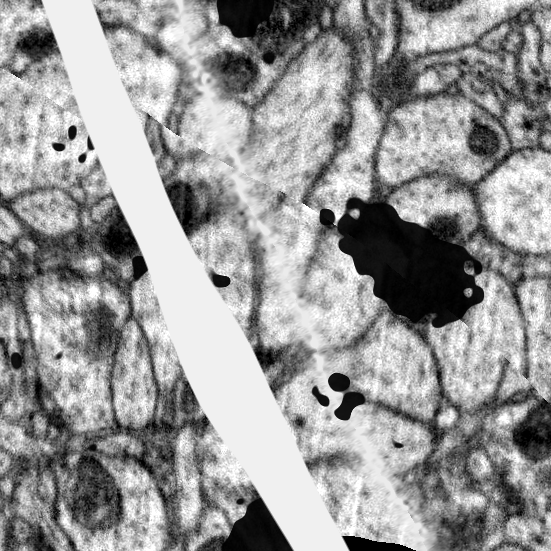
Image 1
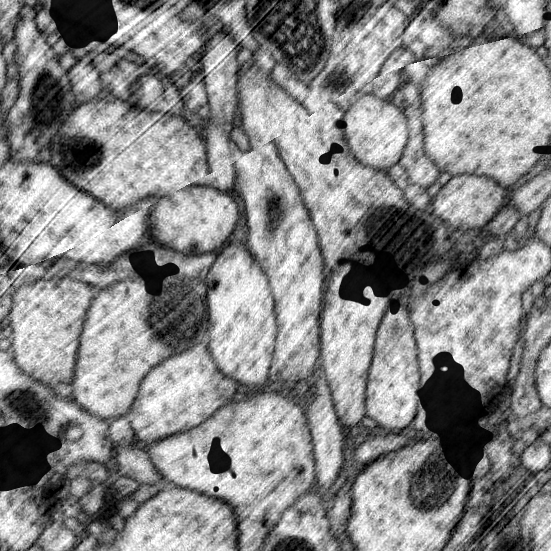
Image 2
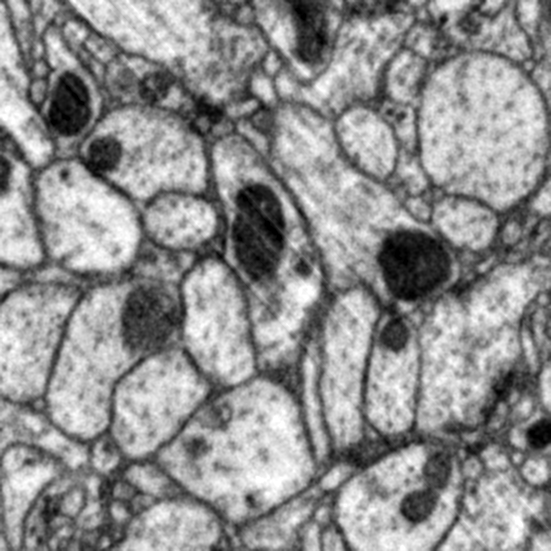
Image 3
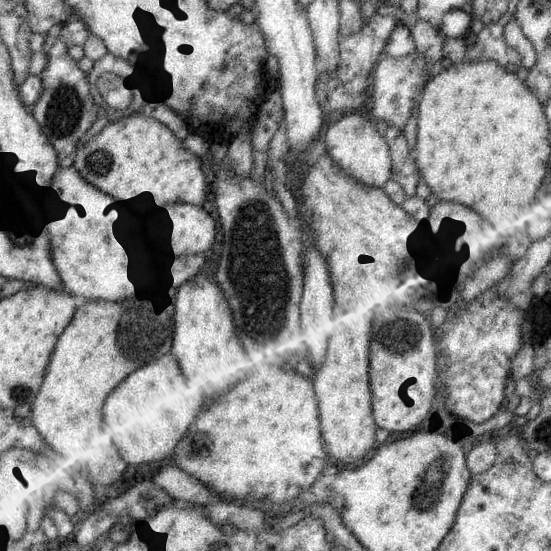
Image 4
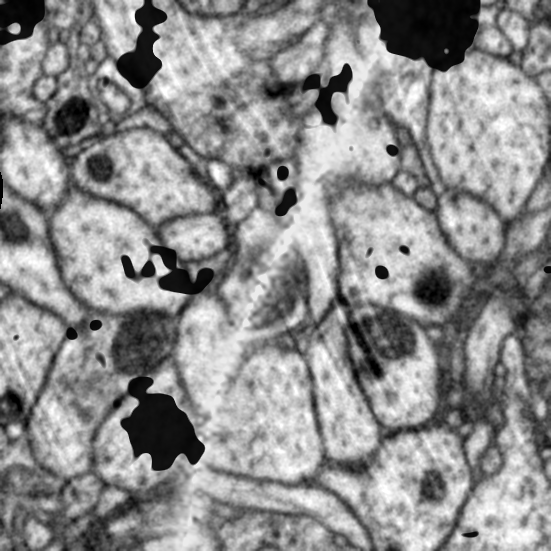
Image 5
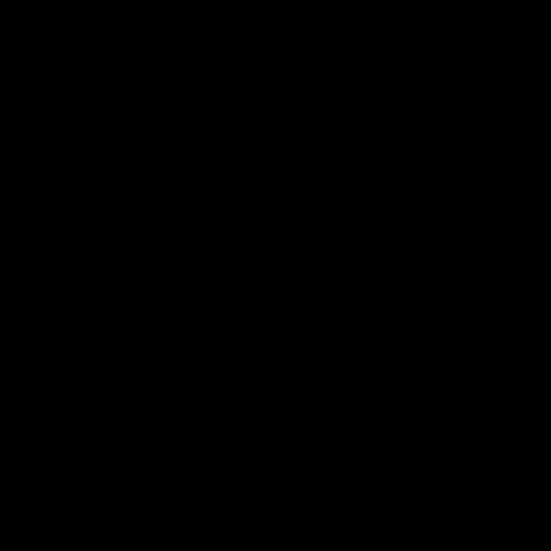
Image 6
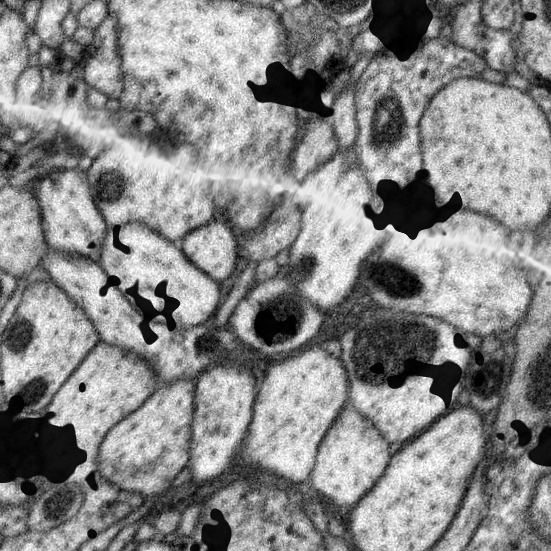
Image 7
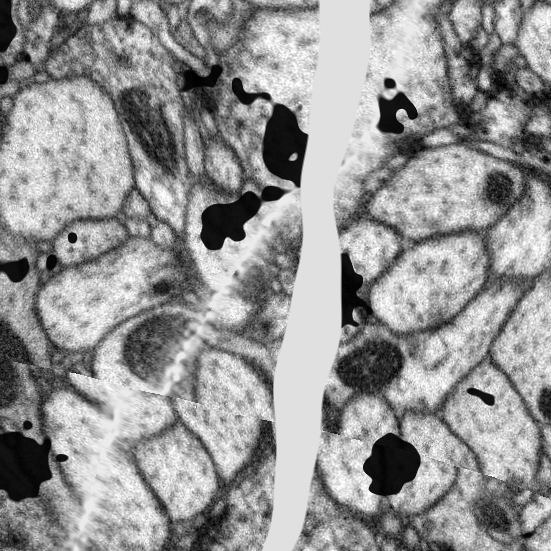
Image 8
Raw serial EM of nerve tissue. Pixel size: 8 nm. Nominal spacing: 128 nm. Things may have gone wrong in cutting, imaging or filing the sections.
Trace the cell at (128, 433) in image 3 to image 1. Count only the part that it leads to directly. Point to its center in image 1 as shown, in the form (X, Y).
(390, 364)

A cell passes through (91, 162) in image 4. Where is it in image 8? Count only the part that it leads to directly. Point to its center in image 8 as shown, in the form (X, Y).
(453, 186)

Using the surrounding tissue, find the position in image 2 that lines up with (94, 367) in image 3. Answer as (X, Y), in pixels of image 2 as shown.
(114, 362)

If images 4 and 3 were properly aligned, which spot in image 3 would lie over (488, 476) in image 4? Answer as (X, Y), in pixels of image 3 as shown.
(482, 480)

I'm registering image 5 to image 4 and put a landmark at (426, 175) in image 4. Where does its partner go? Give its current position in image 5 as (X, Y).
(434, 160)

